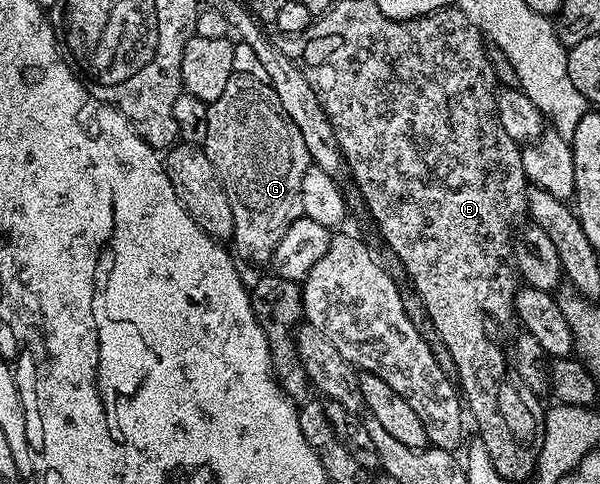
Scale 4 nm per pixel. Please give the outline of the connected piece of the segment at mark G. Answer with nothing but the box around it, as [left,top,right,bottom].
[203,73,311,264]

